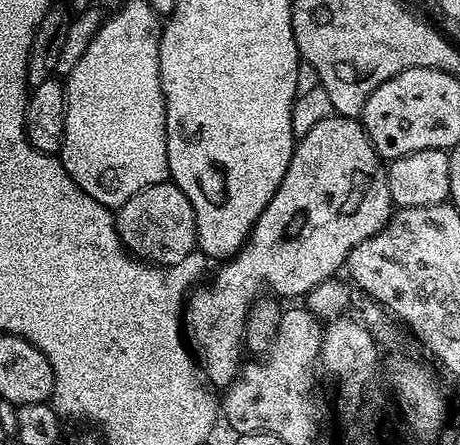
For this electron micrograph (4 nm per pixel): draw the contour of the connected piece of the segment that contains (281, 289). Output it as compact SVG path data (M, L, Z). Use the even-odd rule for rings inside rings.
M332 114L327 118L323 118L323 120L316 123L305 136L300 137L300 139L296 141L293 157L287 166L287 174L283 174L283 182L279 182L279 190L275 190L271 202L267 202L263 214L259 214L259 218L253 223L253 229L251 230L248 240L245 241L245 245L237 251L236 256L224 261L224 263L218 267L221 269L214 274L213 281L211 281L210 284L202 283L200 286L194 287L192 291L190 291L187 297L187 303L183 309L183 332L187 337L187 343L193 355L199 361L204 371L206 381L208 381L214 389L224 390L228 388L230 382L237 376L239 365L243 360L241 352L243 353L243 341L245 338L245 319L247 318L249 309L257 303L260 297L266 295L268 292L272 293L272 295L277 298L286 298L285 296L304 298L308 296L310 290L315 286L319 286L319 282L334 279L334 277L344 269L347 254L351 254L351 250L355 250L355 246L359 246L359 242L371 238L382 226L389 222L390 216L392 216L395 211L395 205L389 193L385 170L386 165L383 163L381 156L371 146L369 135L365 132L365 125L361 123L360 119L352 116Z

